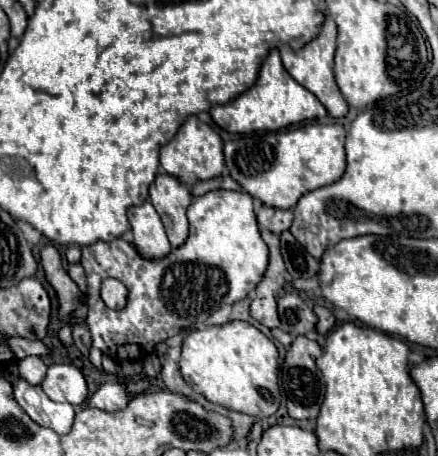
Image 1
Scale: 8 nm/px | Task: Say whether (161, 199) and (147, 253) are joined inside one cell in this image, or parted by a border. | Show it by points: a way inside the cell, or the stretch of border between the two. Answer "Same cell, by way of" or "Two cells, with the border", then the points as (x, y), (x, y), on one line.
Two cells, with the border (149, 200), (162, 220), (168, 241), (171, 243), (173, 250)

